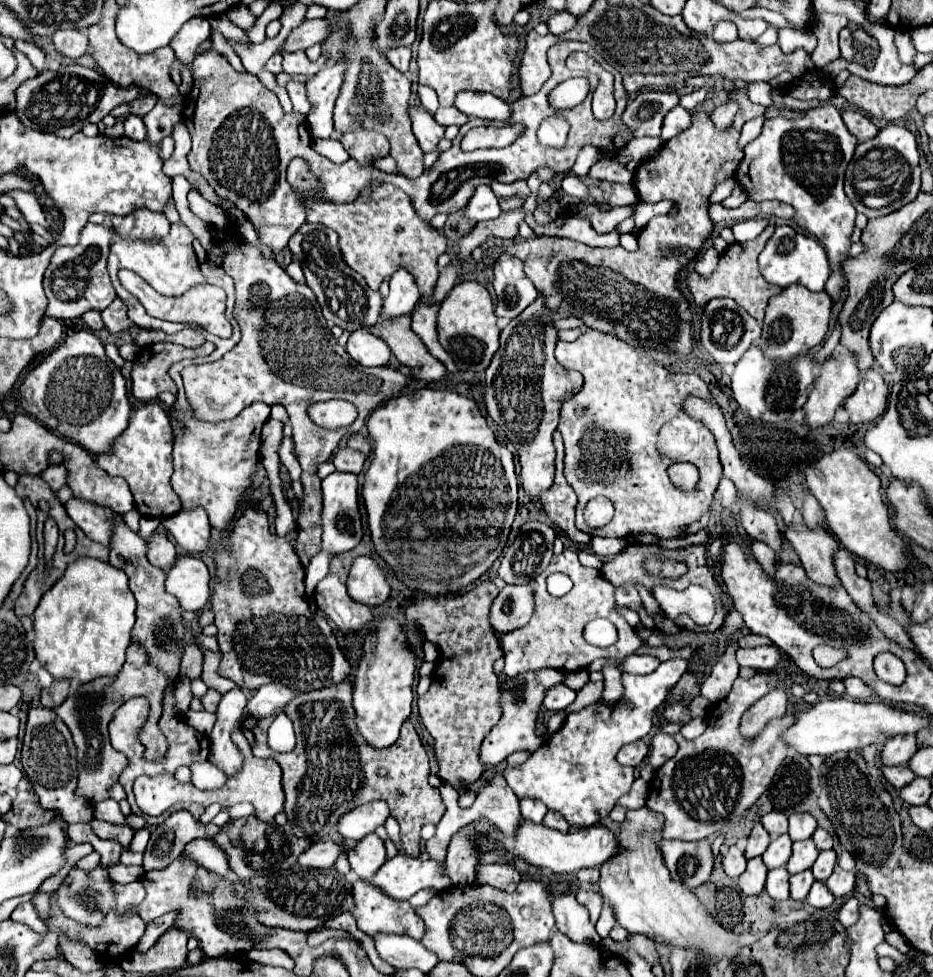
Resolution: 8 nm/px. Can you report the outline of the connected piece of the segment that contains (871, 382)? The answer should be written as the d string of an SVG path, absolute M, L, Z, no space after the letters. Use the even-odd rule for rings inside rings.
M873 365L863 375L861 381L849 399L845 399L843 407L851 415L851 423L867 423L877 419L887 405L887 385L883 381L881 371Z

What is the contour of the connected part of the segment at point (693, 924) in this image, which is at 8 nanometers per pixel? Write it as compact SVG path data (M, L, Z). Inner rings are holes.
M647 807L629 811L627 827L617 837L621 851L601 865L601 877L593 889L605 903L609 901L617 923L629 933L643 933L665 945L697 947L709 951L715 959L721 959L725 953L727 957L733 957L739 949L737 937L709 919L709 913L691 889L685 889L681 881L671 879L669 869L657 851L657 827L661 827L661 823L661 815ZM641 831L645 831L645 835L639 835Z

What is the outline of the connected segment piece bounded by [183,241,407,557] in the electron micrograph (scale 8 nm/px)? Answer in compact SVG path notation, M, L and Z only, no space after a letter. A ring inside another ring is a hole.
M241 241L223 257L223 271L235 281L237 303L235 319L241 327L241 341L215 363L191 365L183 369L187 401L197 421L219 423L237 417L247 405L263 401L267 405L283 405L293 427L293 441L301 463L303 499L297 515L299 543L309 557L321 549L321 479L315 477L317 465L331 459L345 433L357 433L369 413L387 397L395 397L405 389L407 377L391 367L363 367L355 363L345 347L337 343L331 329L325 325L319 303L309 287L299 287L285 269L275 261L275 255L265 257L263 245ZM347 399L359 411L353 425L325 431L307 415L307 407L315 401Z

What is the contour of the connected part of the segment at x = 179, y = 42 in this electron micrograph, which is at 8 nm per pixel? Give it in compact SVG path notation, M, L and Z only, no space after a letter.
M189 19L189 23L185 23L169 43L173 47L177 59L191 67L199 45L205 39L209 39L209 31L211 31L211 25L207 19Z

